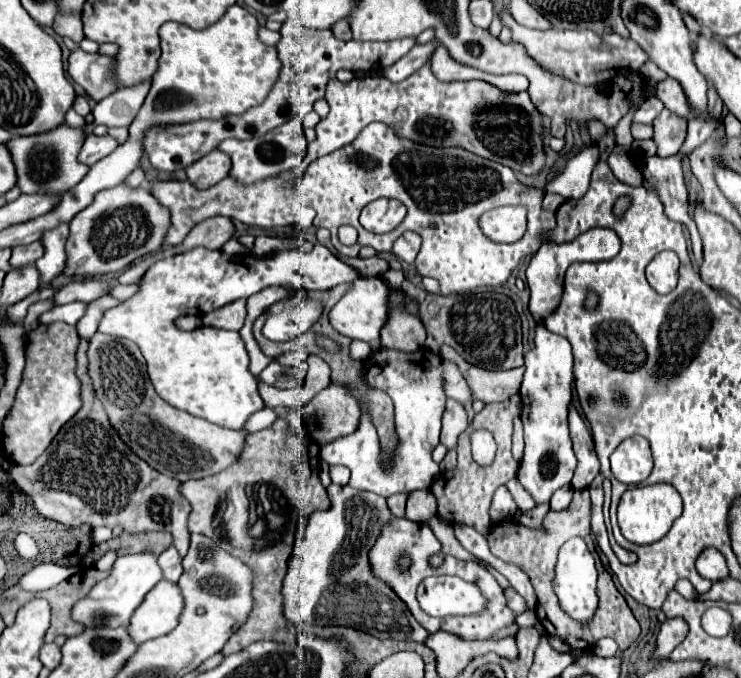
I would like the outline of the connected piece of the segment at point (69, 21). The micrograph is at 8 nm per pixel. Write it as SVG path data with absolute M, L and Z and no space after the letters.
M58 14L58 16L56 16L56 22L54 22L54 30L56 30L60 36L72 38L76 44L84 38L80 14Z

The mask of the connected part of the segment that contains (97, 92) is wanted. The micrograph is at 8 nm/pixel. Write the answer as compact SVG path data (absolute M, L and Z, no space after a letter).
M74 48L74 50L70 52L70 58L68 58L68 74L70 74L70 78L72 78L74 82L78 82L96 102L100 102L102 98L106 98L108 94L112 94L114 90L118 90L116 84L114 84L114 74L112 74L112 70L114 70L114 60L112 60L110 56L88 54L88 52L80 50L80 48Z

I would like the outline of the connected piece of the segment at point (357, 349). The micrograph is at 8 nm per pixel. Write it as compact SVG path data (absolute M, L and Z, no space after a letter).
M354 340L352 346L350 346L350 354L352 354L354 360L364 360L364 358L368 358L370 352L372 352L372 346L366 344L366 342L358 342L358 340Z

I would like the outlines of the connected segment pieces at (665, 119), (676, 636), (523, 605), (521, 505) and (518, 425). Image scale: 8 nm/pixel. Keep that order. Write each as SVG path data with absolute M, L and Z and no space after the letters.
M662 110L658 114L658 118L653 121L653 140L657 144L659 157L664 158L664 155L661 155L661 145L666 146L664 148L666 151L680 149L680 145L686 138L687 124L686 118L680 118L678 114L672 114L670 110Z
M672 618L666 620L660 628L660 634L656 638L656 648L654 648L654 658L656 660L664 660L668 658L668 654L680 644L680 640L684 640L688 634L686 630L686 622L682 618Z
M506 588L506 590L504 590L504 596L506 596L506 606L514 612L514 616L532 610L532 608L528 606L528 602L526 602L514 588Z
M510 480L510 482L506 484L506 488L508 488L508 492L512 494L518 510L530 510L530 508L536 506L536 502L534 502L534 500L530 498L530 494L520 486L518 480Z
M520 417L513 421L512 454L514 459L520 461L524 451L523 423Z

